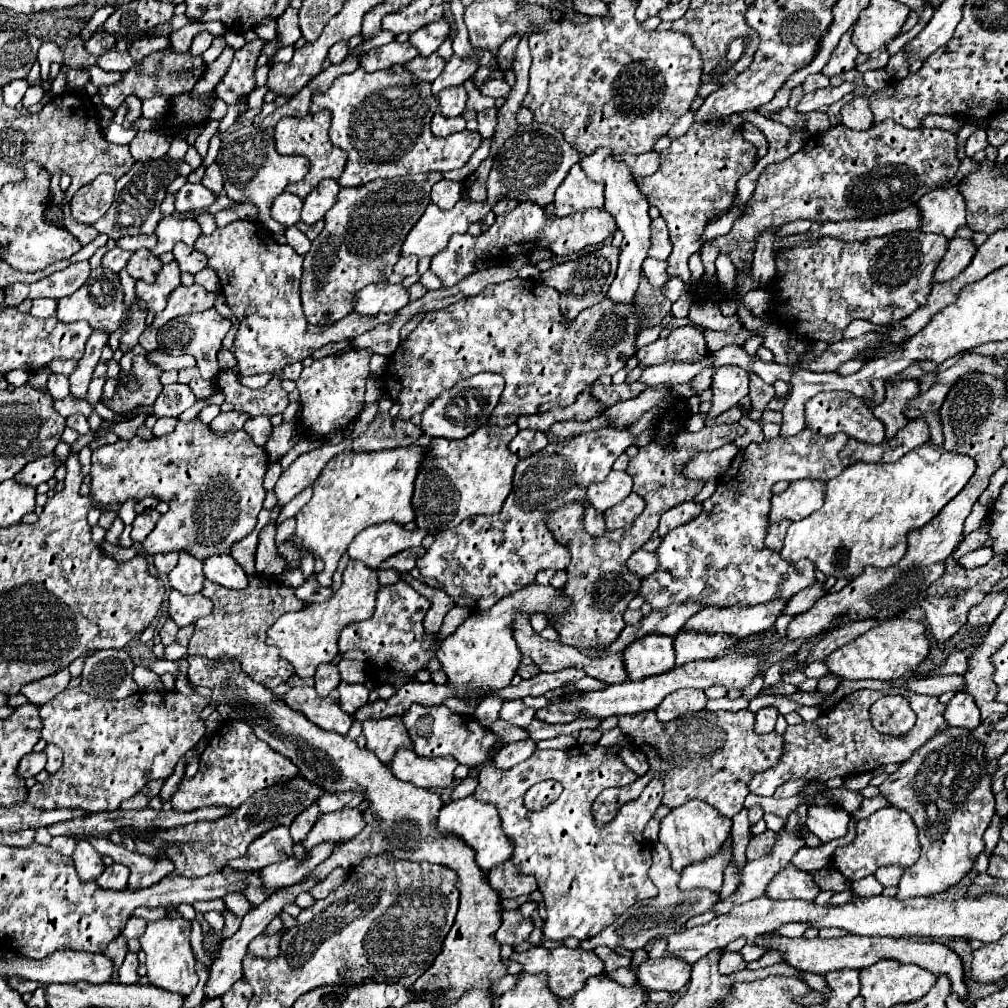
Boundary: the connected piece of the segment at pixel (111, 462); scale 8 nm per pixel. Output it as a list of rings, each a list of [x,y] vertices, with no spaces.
[[[198,420],[188,424],[178,422],[176,430],[162,438],[140,440],[134,436],[132,440],[100,446],[94,452],[85,446],[79,457],[82,472],[90,470],[90,496],[98,506],[124,502],[128,498],[142,500],[146,496],[158,496],[168,502],[169,510],[161,515],[154,530],[142,542],[144,550],[152,556],[186,550],[204,560],[214,554],[230,552],[234,542],[246,538],[254,530],[256,516],[266,496],[262,488],[268,468],[264,448],[256,446],[244,430],[216,434]]]

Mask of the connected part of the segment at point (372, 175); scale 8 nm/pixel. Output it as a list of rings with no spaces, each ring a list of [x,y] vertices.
[[[400,64],[372,74],[358,68],[352,74],[336,78],[330,90],[312,98],[310,112],[324,108],[332,110],[332,144],[348,152],[346,170],[338,180],[340,186],[362,186],[376,178],[456,170],[470,160],[482,142],[482,136],[470,130],[448,138],[432,136],[430,120],[438,108],[438,100],[432,98],[428,82],[418,80]]]

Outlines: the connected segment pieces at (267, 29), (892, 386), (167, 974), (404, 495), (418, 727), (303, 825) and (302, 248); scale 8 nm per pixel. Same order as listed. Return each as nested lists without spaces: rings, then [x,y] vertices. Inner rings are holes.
[[[264,20],[260,26],[254,28],[254,32],[256,32],[262,40],[274,40],[274,38],[276,38],[276,20]]]
[[[898,376],[886,380],[886,398],[874,408],[874,416],[886,424],[886,438],[892,438],[900,426],[908,426],[912,418],[908,418],[904,412],[908,408],[908,402],[918,392],[920,390],[916,380],[904,380]]]
[[[164,916],[160,920],[146,924],[144,934],[140,936],[140,944],[142,944],[142,950],[146,952],[146,968],[148,968],[150,984],[156,984],[158,988],[164,988],[168,992],[180,992],[184,996],[196,988],[198,974],[194,968],[196,960],[190,946],[190,930],[192,926],[188,920],[170,918],[170,916]]]
[[[418,446],[378,450],[378,452],[352,452],[350,450],[350,452],[342,452],[342,454],[334,456],[326,464],[326,468],[320,474],[320,480],[314,484],[312,500],[296,514],[296,532],[294,532],[294,536],[298,536],[302,540],[302,544],[324,562],[324,570],[318,574],[320,586],[332,584],[332,574],[334,574],[342,554],[346,552],[348,544],[354,540],[354,536],[358,532],[362,532],[364,528],[368,528],[372,524],[380,524],[380,522],[406,524],[406,522],[414,520],[414,510],[410,506],[410,498],[414,492],[416,470],[420,466],[424,452],[426,452],[426,448],[418,448]]]
[[[412,704],[404,716],[404,726],[414,742],[414,752],[424,756],[424,758],[434,758],[434,756],[454,756],[460,764],[466,766],[476,766],[480,762],[485,762],[488,758],[494,758],[499,748],[498,736],[490,730],[480,730],[480,726],[476,726],[473,730],[472,720],[464,720],[462,715],[454,714],[444,706],[420,706],[420,704]],[[471,729],[471,730],[470,730]]]
[[[312,804],[308,810],[304,810],[302,814],[298,814],[296,818],[294,818],[294,822],[290,824],[290,836],[292,836],[292,840],[294,842],[300,842],[308,832],[310,832],[310,828],[314,826],[314,822],[318,820],[318,816],[320,816],[320,812],[318,812],[318,806],[316,804]]]
[[[288,226],[286,228],[286,240],[288,244],[298,252],[298,254],[306,254],[310,250],[310,240],[306,238],[304,232],[300,232],[296,226]]]

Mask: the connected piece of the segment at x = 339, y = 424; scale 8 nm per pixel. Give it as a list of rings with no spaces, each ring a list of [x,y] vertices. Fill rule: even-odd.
[[[348,348],[340,356],[326,356],[306,366],[296,380],[300,392],[300,424],[306,432],[326,438],[330,432],[344,430],[364,410],[366,380],[372,374],[368,368],[372,350]]]

